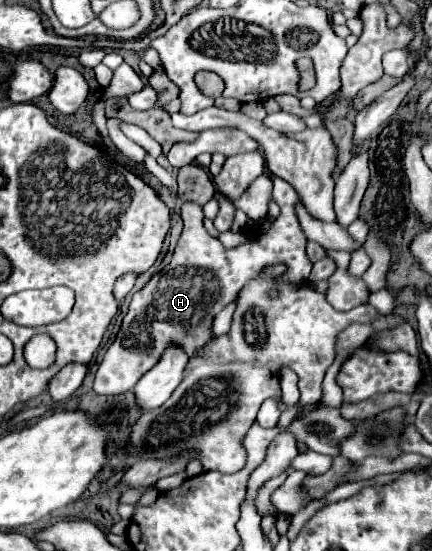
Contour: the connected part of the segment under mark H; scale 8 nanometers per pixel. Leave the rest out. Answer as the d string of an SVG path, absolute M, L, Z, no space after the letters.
M274 178L276 204L280 206L280 216L276 222L260 236L238 248L224 248L220 240L212 238L204 228L204 214L201 206L186 202L180 208L184 220L184 232L174 248L172 260L150 282L132 296L128 314L122 320L120 332L114 344L106 350L104 360L96 370L94 392L106 396L118 396L134 388L134 384L146 374L162 356L166 346L178 344L188 356L194 356L198 348L204 348L212 340L212 322L214 316L236 300L238 292L250 282L256 280L264 266L286 264L284 280L286 282L306 282L312 270L310 260L306 258L306 236L298 224L294 212L300 202L296 190L282 178Z

